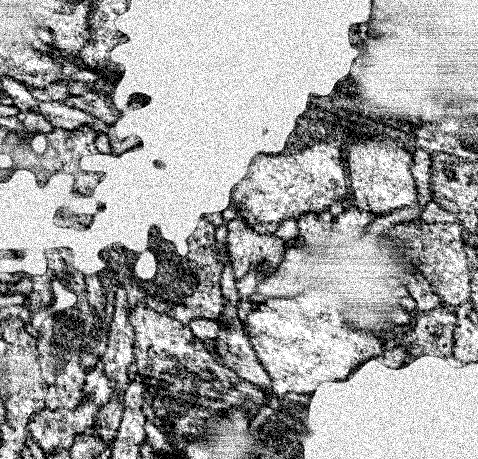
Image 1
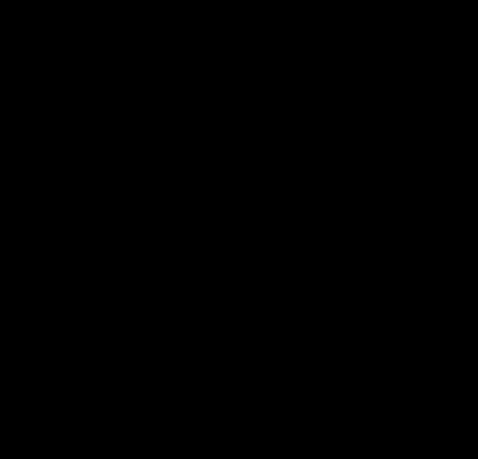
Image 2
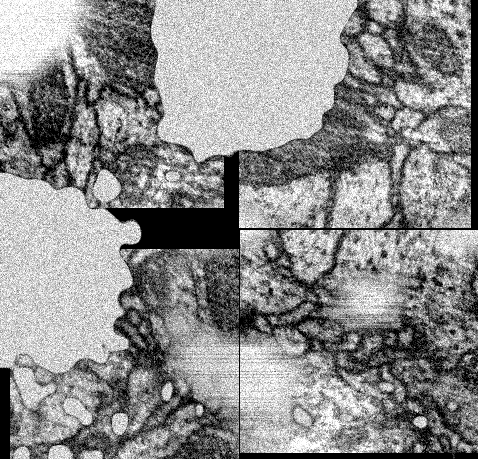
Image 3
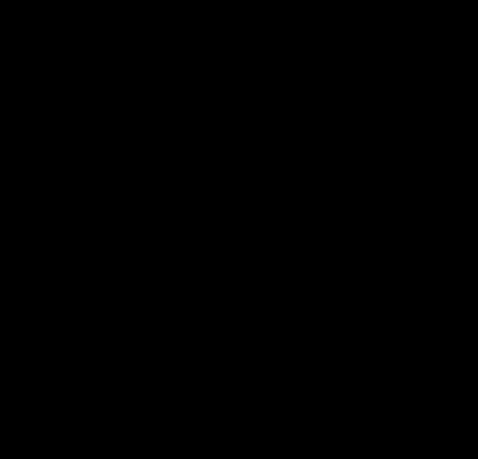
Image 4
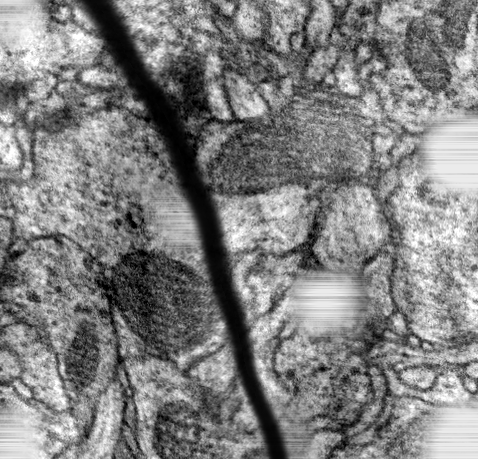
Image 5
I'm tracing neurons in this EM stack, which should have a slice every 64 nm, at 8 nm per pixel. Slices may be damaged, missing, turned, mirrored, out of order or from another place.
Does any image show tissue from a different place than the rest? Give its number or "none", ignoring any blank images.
none

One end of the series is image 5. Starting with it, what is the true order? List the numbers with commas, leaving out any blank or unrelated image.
5, 3, 1

